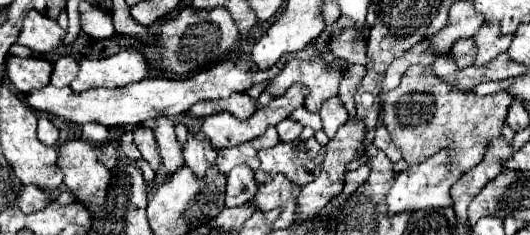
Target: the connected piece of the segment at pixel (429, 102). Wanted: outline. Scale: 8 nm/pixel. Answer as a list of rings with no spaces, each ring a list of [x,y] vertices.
[[[412,65],[404,73],[402,83],[394,91],[382,95],[380,121],[392,135],[392,141],[400,147],[408,165],[422,163],[442,147],[454,147],[454,167],[468,171],[484,159],[488,143],[502,135],[502,125],[512,99],[514,97],[508,91],[484,97],[474,91],[460,91],[438,79],[432,67]]]

